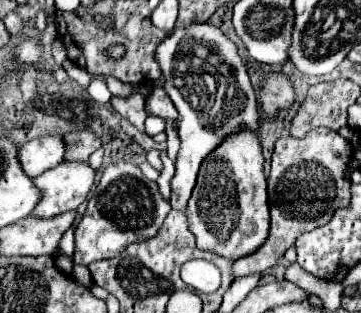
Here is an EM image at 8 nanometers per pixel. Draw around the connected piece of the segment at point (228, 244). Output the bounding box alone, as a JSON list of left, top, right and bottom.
[187,130,269,260]

